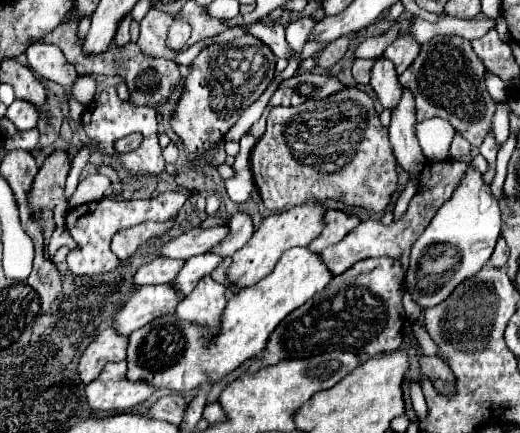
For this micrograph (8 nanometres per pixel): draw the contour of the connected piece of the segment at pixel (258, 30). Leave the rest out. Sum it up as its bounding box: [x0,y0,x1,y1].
[248,22,290,58]

